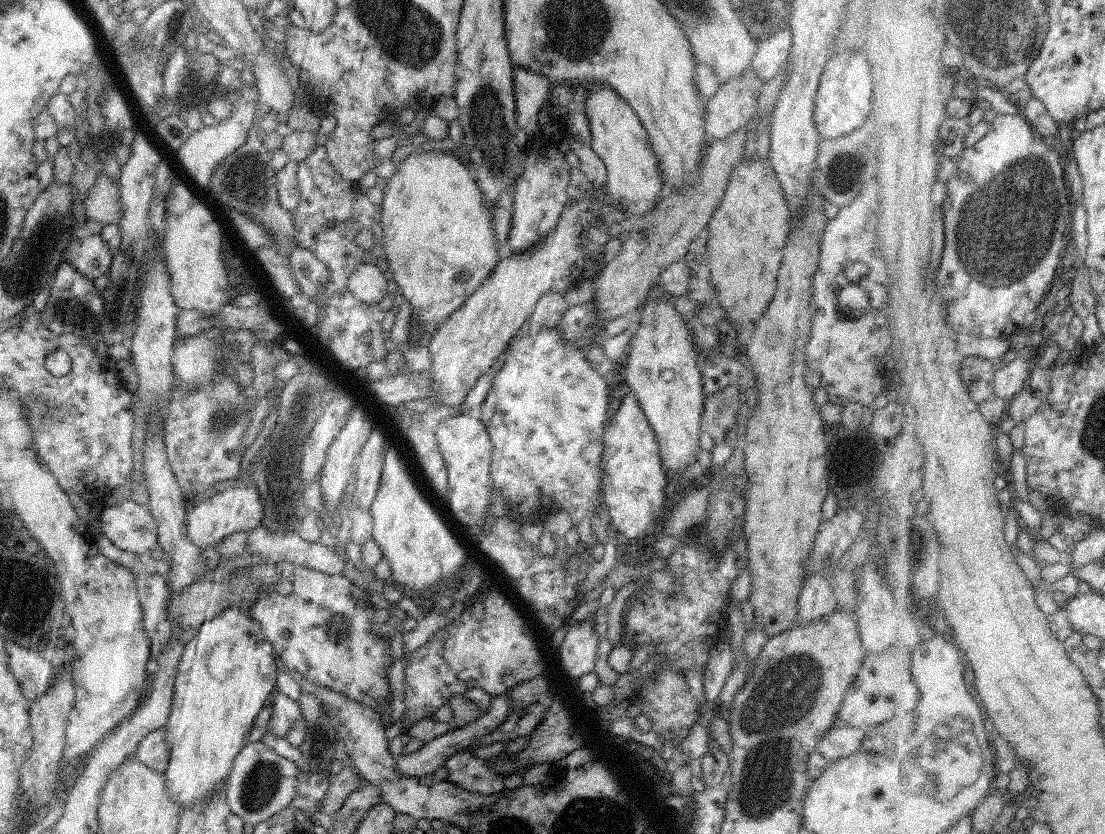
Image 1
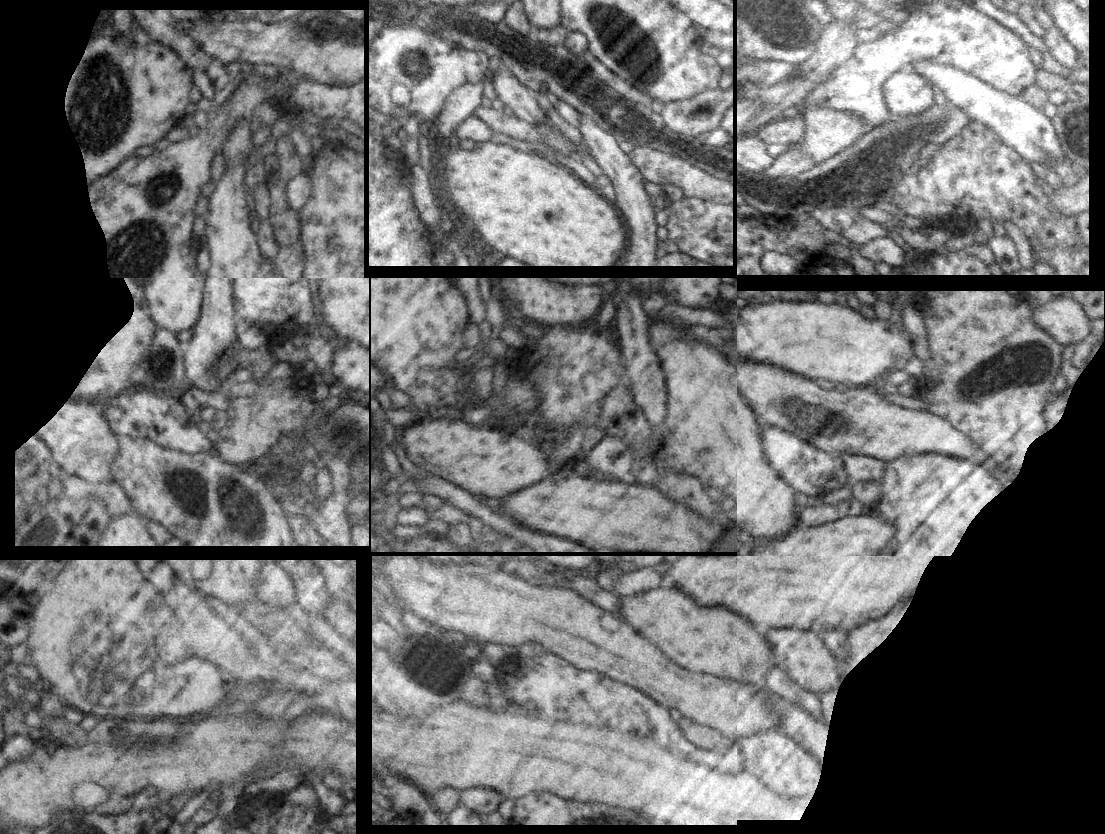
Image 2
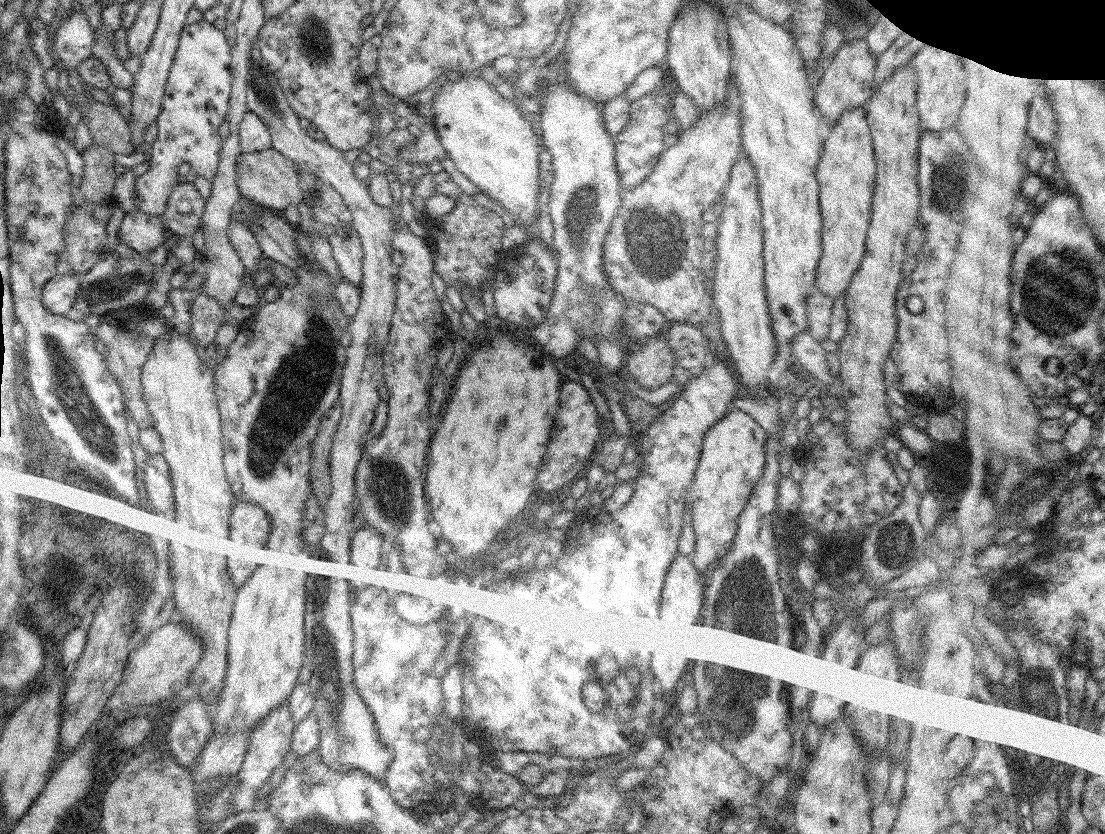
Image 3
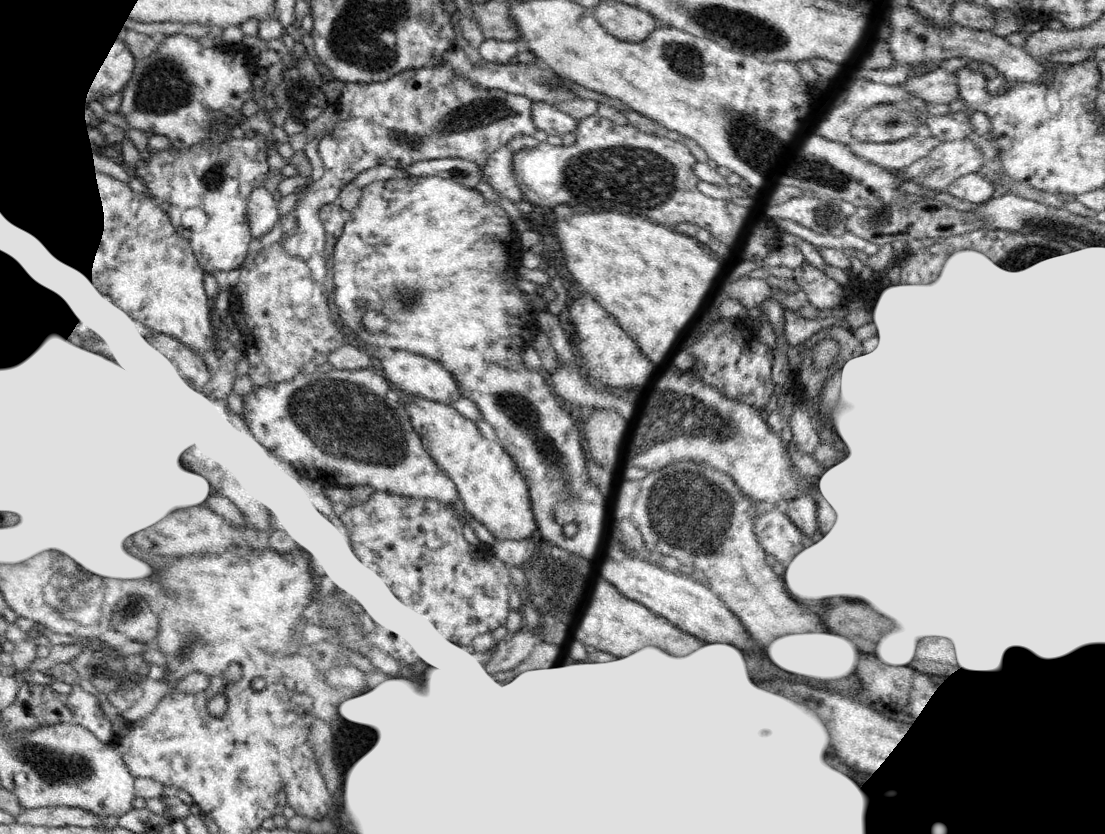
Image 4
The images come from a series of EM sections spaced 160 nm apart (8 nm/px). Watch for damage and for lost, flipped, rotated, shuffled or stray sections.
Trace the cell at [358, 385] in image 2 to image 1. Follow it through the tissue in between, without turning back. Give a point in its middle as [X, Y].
[579, 650]

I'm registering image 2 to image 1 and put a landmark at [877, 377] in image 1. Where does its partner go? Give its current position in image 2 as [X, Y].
[509, 702]

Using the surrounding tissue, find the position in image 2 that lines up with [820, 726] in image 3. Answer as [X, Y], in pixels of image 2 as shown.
[268, 508]

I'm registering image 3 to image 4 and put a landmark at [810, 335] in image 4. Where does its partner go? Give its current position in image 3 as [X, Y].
[466, 210]

